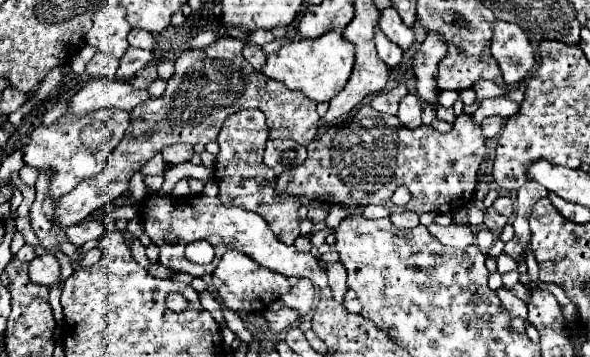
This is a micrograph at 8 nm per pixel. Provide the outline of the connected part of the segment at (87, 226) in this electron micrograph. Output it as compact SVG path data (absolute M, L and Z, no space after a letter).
M92 219L92 221L82 221L80 225L72 225L66 227L66 237L70 243L74 243L76 247L82 247L84 243L92 241L92 239L100 239L104 233L104 227L100 221Z

